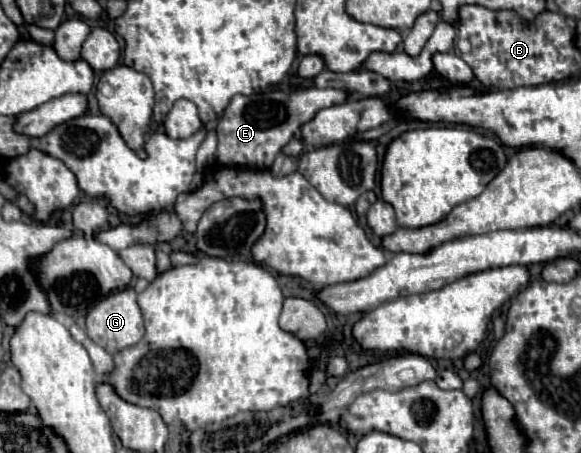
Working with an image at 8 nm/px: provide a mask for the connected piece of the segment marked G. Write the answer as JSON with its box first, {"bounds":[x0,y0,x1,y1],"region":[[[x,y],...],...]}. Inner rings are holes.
{"bounds":[86,289,144,355],"region":[[[124,289],[112,293],[106,299],[102,299],[98,305],[94,305],[86,317],[86,333],[94,343],[98,343],[110,355],[116,355],[118,351],[136,345],[144,337],[144,321],[136,303],[136,291]]]}

